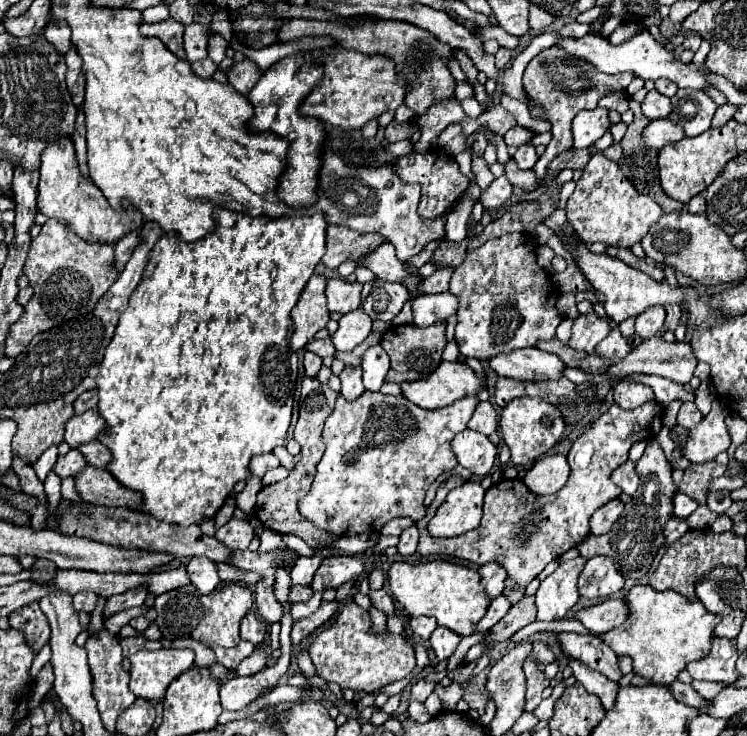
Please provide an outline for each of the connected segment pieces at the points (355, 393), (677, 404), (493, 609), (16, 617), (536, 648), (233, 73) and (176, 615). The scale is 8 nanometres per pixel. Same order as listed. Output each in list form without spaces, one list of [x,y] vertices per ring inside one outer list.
[[[345,366],[345,370],[339,374],[339,380],[341,380],[341,394],[347,400],[355,400],[365,392],[361,382],[361,368]]]
[[[674,400],[664,410],[663,425],[671,428],[676,424],[676,417],[683,402],[681,400]]]
[[[501,594],[499,598],[495,598],[495,600],[491,602],[491,606],[489,606],[489,610],[487,610],[487,614],[485,614],[485,618],[477,624],[477,632],[483,632],[483,630],[493,628],[493,626],[509,612],[509,608],[511,608],[511,604],[509,604],[507,596]]]
[[[31,602],[31,606],[23,606],[23,610],[17,610],[15,614],[9,614],[9,624],[11,628],[25,634],[35,652],[39,652],[49,642],[51,628],[47,626],[47,618],[37,602]]]
[[[543,640],[533,642],[533,656],[535,656],[535,660],[541,662],[541,664],[549,664],[549,662],[555,660],[555,652],[553,652]]]
[[[241,60],[241,62],[235,62],[227,72],[227,82],[243,96],[249,94],[251,86],[255,86],[255,82],[259,82],[263,70],[253,62],[253,60]]]
[[[187,584],[183,588],[157,596],[153,608],[157,612],[155,624],[159,626],[159,630],[167,640],[193,638],[201,640],[205,646],[217,644],[223,648],[231,648],[241,642],[239,622],[251,610],[251,606],[253,606],[253,594],[245,584],[233,584],[233,588],[225,586],[223,590],[213,590],[211,594],[199,594],[195,586]]]

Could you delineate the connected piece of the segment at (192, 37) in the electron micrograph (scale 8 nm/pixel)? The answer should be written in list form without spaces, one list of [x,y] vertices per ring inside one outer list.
[[[201,24],[185,26],[185,52],[187,52],[189,62],[207,58],[207,34],[209,32],[211,30]]]

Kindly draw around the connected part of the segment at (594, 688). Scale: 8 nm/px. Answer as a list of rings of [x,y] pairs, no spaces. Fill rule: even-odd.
[[[569,660],[569,666],[573,670],[573,676],[593,694],[599,696],[601,704],[605,710],[611,710],[611,706],[615,706],[615,698],[619,692],[619,686],[615,686],[615,682],[607,680],[603,674],[589,670],[587,666],[583,666],[583,662],[579,660]]]

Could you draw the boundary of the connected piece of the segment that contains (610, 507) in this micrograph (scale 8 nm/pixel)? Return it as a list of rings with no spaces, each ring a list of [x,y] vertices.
[[[613,500],[613,502],[607,502],[605,506],[601,506],[593,516],[591,516],[591,534],[599,536],[599,534],[605,534],[611,530],[611,526],[619,520],[621,512],[623,512],[623,502],[621,500]]]

